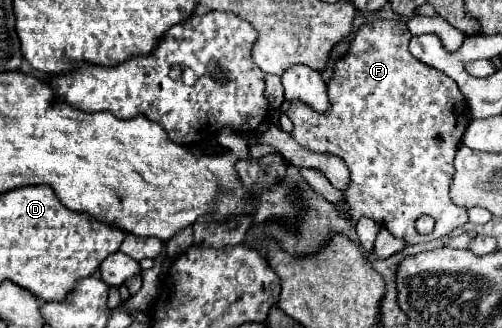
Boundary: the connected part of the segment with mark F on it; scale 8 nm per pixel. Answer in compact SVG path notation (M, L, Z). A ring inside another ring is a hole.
M373 21L363 25L355 35L349 53L335 63L335 75L327 83L327 93L333 103L331 113L319 117L319 113L307 105L293 101L287 109L287 117L295 125L291 137L299 145L317 153L333 153L347 163L351 171L351 185L343 193L347 197L349 213L339 211L339 215L351 225L357 225L359 217L367 215L395 237L415 245L447 237L451 231L467 223L467 211L459 209L449 199L449 181L455 149L469 125L469 115L455 81L447 79L445 73L435 73L435 69L427 69L427 65L415 61L409 53L409 39L411 33L403 21ZM455 101L461 101L461 125L457 125ZM421 215L435 219L435 229L429 235L421 235L415 229L415 221Z

